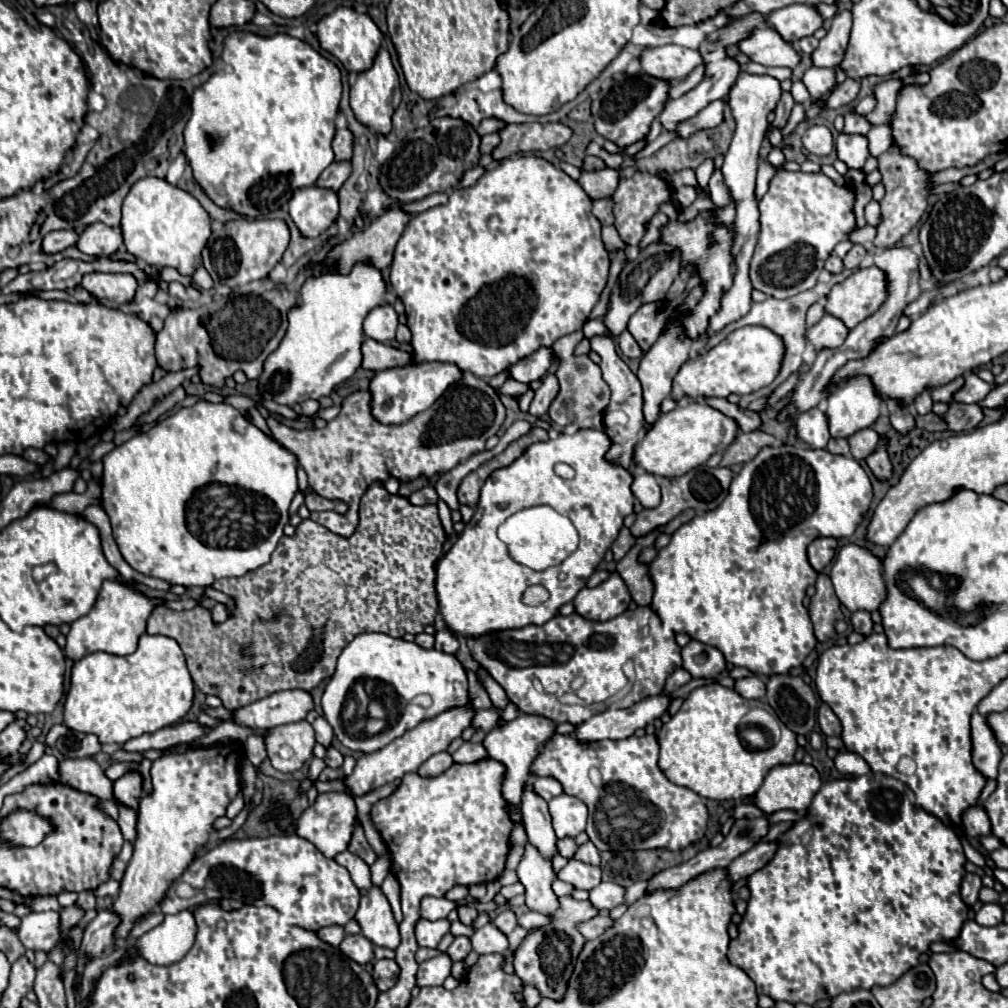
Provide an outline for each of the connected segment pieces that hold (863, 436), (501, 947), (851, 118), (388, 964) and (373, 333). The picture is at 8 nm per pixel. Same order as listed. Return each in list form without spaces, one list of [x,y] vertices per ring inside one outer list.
[[[864,428],[864,430],[858,430],[856,434],[852,434],[848,438],[850,442],[850,450],[852,450],[852,456],[856,460],[864,460],[872,450],[874,446],[878,444],[878,434],[872,430],[872,428]]]
[[[488,922],[488,924],[482,926],[480,930],[476,930],[476,932],[470,936],[470,942],[472,942],[472,948],[474,948],[478,954],[492,954],[492,952],[504,954],[504,952],[508,950],[508,940],[506,940],[506,936],[504,936],[492,922]]]
[[[846,112],[844,114],[844,132],[848,134],[868,134],[868,130],[872,128],[872,124],[866,120],[866,116],[856,114],[856,112]]]
[[[376,960],[372,978],[374,978],[378,990],[380,992],[390,990],[398,980],[398,972],[400,972],[400,968],[398,968],[398,964],[394,960]]]
[[[392,306],[374,308],[364,320],[364,334],[378,342],[390,342],[398,328],[398,316]]]

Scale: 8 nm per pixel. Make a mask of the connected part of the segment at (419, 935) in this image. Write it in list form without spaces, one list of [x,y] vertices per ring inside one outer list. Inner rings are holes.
[[[420,918],[414,926],[414,932],[416,932],[416,942],[418,946],[422,948],[436,948],[438,942],[442,940],[442,936],[450,930],[450,922],[448,920],[436,920],[436,922],[430,922],[430,920],[424,920]]]

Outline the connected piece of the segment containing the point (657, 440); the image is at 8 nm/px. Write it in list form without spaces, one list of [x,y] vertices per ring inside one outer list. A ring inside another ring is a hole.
[[[690,402],[674,408],[668,414],[660,414],[658,422],[652,426],[652,430],[644,436],[638,450],[634,452],[634,460],[650,474],[668,478],[682,476],[692,468],[704,464],[712,454],[726,450],[736,440],[738,430],[738,424],[730,416],[706,404]]]

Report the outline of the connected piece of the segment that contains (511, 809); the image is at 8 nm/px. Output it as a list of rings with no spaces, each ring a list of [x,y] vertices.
[[[520,714],[516,720],[504,724],[502,728],[494,728],[484,738],[488,756],[504,764],[506,770],[510,772],[510,776],[504,776],[504,782],[502,782],[502,798],[506,800],[510,820],[516,824],[522,824],[522,794],[530,780],[530,762],[536,758],[542,742],[546,742],[554,732],[556,732],[556,724],[550,718],[542,718],[536,714]]]

